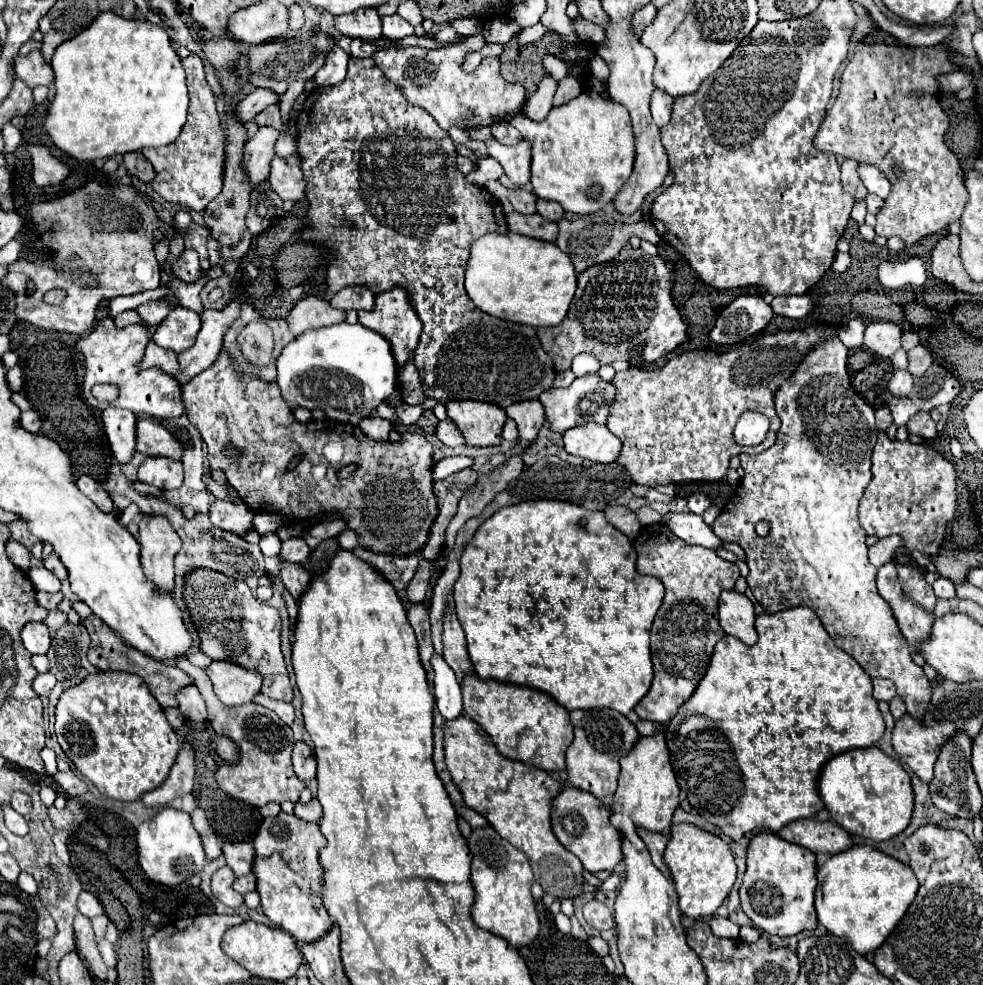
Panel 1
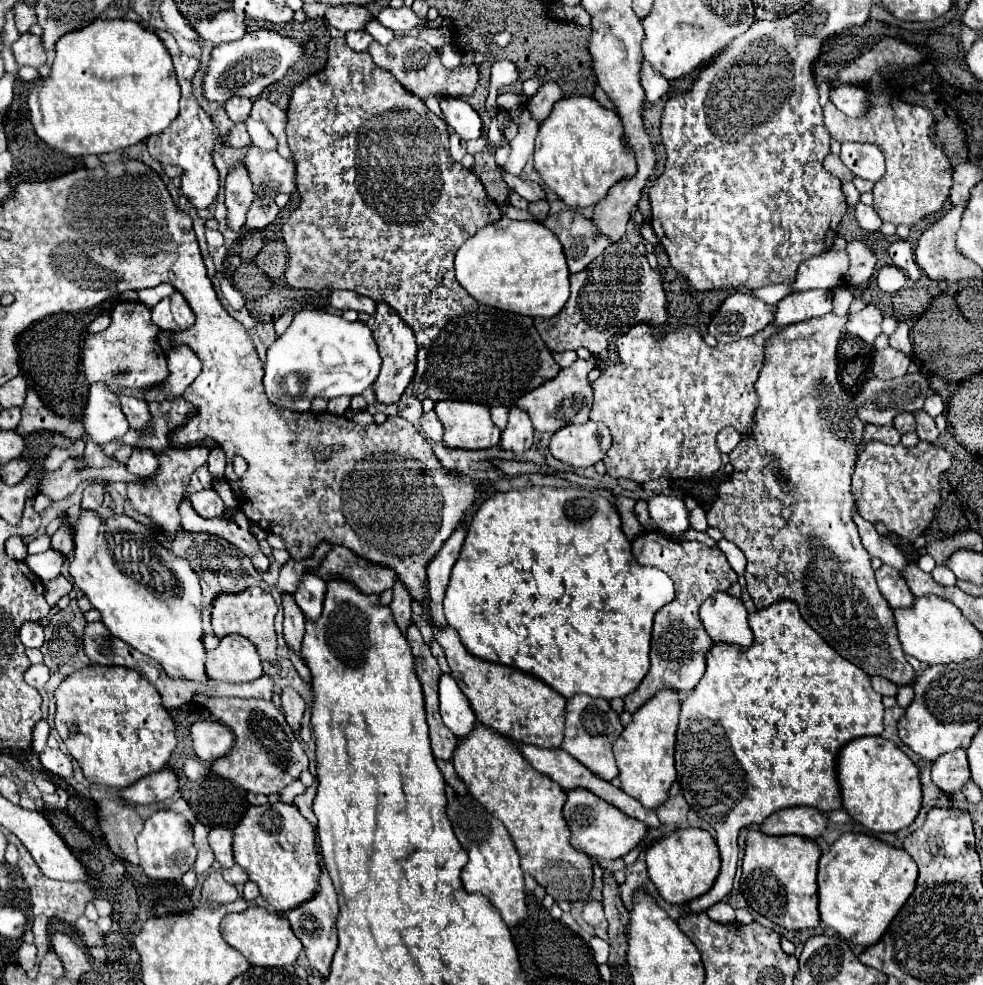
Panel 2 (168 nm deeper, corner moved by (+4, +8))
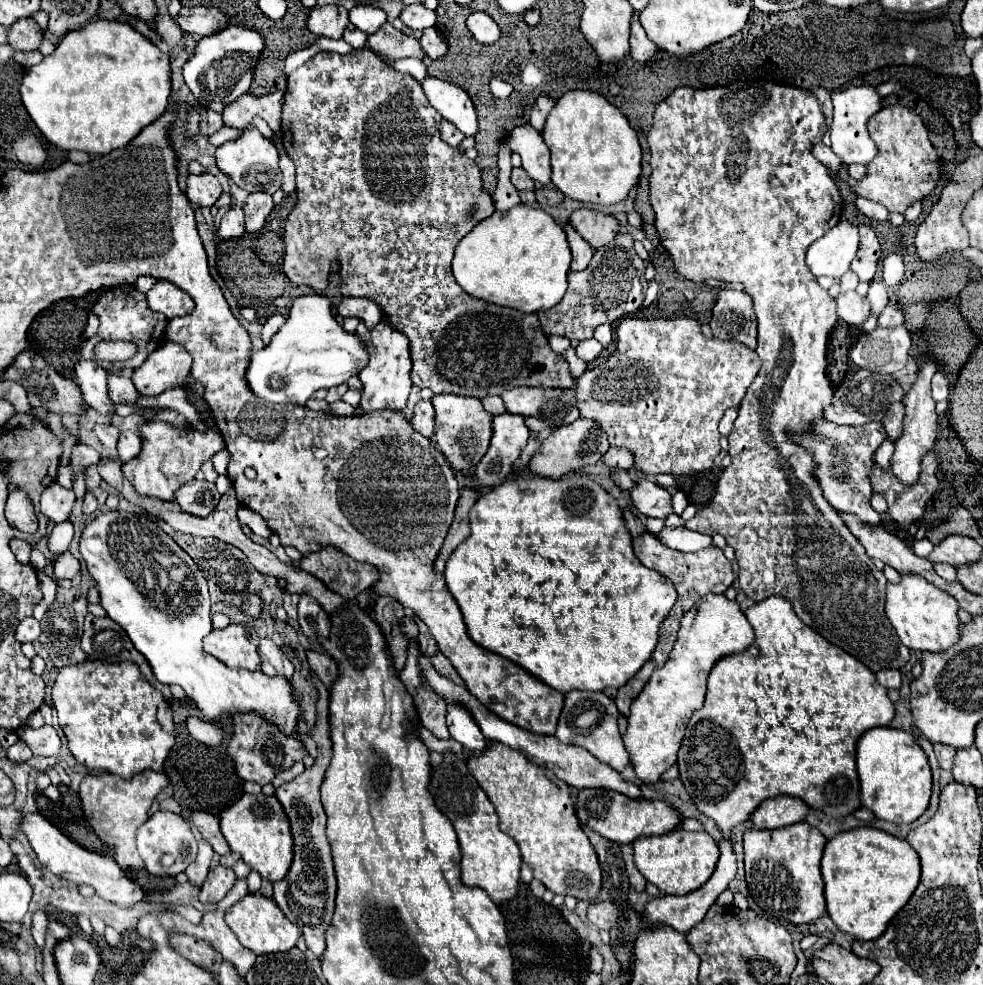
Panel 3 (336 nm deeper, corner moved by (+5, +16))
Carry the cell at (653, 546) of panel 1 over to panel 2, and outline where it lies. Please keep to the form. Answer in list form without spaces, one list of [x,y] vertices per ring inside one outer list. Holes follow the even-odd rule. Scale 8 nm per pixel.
[[[646,532],[632,542],[632,554],[638,564],[654,566],[664,570],[676,586],[676,600],[664,606],[654,616],[654,632],[652,632],[652,650],[650,650],[650,672],[644,676],[640,686],[624,698],[624,708],[628,712],[636,712],[640,704],[644,704],[652,694],[656,694],[662,686],[672,686],[680,694],[688,694],[706,670],[706,654],[712,648],[712,640],[700,628],[698,608],[702,602],[714,592],[726,592],[736,580],[736,572],[730,568],[724,552],[720,548],[708,548],[700,542],[672,542],[660,532]]]

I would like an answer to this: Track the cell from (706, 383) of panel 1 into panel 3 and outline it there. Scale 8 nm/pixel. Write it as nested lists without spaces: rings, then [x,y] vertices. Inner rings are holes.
[[[623,318],[617,328],[615,328],[615,336],[617,336],[617,350],[611,354],[611,358],[593,370],[587,370],[581,378],[577,378],[577,408],[581,412],[581,416],[585,418],[593,418],[599,420],[599,424],[603,426],[603,430],[609,434],[609,444],[611,446],[619,446],[619,448],[627,448],[633,454],[633,468],[635,470],[643,470],[643,474],[647,476],[655,476],[655,474],[673,474],[673,476],[683,476],[683,474],[697,474],[697,472],[705,472],[709,468],[713,468],[715,456],[719,454],[719,432],[717,432],[717,424],[723,418],[723,412],[727,408],[737,408],[747,392],[747,388],[751,386],[751,382],[755,380],[759,368],[761,368],[761,360],[757,356],[755,350],[739,344],[739,342],[725,342],[719,338],[705,338],[701,334],[699,322],[693,318],[657,318],[657,320],[649,320],[649,318]]]

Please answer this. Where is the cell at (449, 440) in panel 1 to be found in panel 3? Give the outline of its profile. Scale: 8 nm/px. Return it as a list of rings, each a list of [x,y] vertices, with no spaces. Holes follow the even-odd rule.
[[[427,400],[417,402],[411,424],[413,424],[413,428],[415,428],[419,434],[431,438],[431,436],[433,436],[433,426],[435,426],[435,410],[433,410],[433,404],[427,402]]]

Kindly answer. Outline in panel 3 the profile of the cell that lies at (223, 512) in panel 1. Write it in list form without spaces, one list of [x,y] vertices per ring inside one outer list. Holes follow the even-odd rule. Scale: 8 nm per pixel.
[[[191,480],[177,492],[177,502],[183,512],[193,516],[207,516],[215,504],[219,502],[221,494],[217,492],[213,482],[207,480]]]

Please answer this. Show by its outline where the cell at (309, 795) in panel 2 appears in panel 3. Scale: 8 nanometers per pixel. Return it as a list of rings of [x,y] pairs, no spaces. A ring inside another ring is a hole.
[[[311,672],[313,686],[317,690],[317,724],[313,730],[307,732],[307,736],[317,744],[323,746],[319,750],[319,756],[315,758],[315,764],[307,768],[301,776],[295,780],[279,786],[275,790],[277,800],[281,802],[285,814],[291,820],[291,832],[295,840],[295,858],[289,874],[273,886],[275,894],[273,900],[283,910],[283,914],[295,922],[305,938],[307,948],[321,958],[325,952],[325,930],[331,926],[331,916],[335,910],[335,872],[333,872],[333,858],[331,848],[325,836],[325,812],[319,800],[319,786],[323,782],[323,774],[331,762],[331,740],[329,740],[329,724],[327,724],[327,706],[329,706],[329,690],[323,686],[323,682],[317,678],[315,672]]]

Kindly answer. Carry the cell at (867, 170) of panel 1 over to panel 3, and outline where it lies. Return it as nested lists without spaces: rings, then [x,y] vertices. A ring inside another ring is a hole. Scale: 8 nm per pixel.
[[[851,86],[847,90],[831,90],[833,98],[833,122],[831,122],[831,148],[843,160],[843,164],[869,164],[877,156],[875,142],[869,138],[865,122],[881,110],[883,96],[875,86]]]

